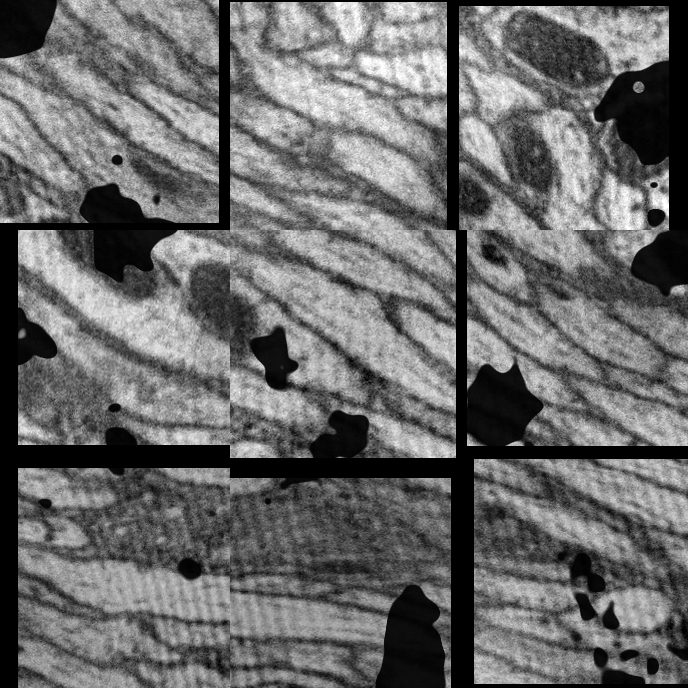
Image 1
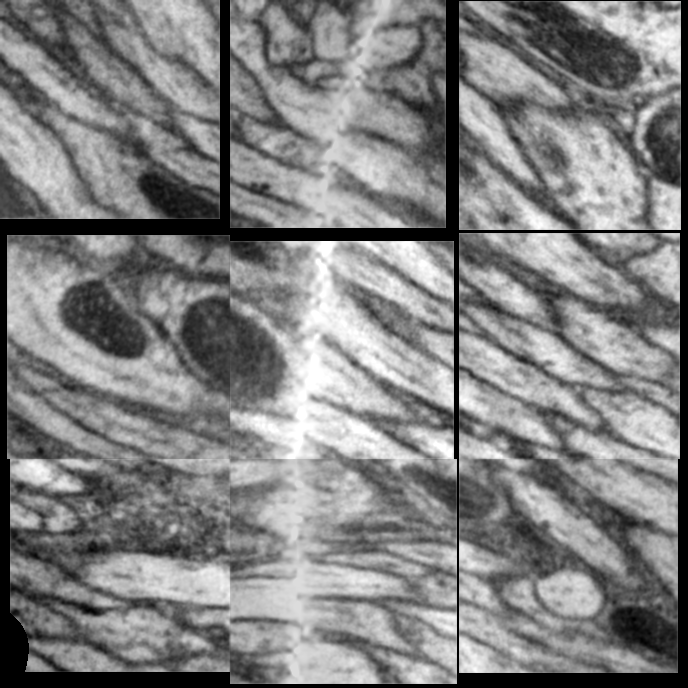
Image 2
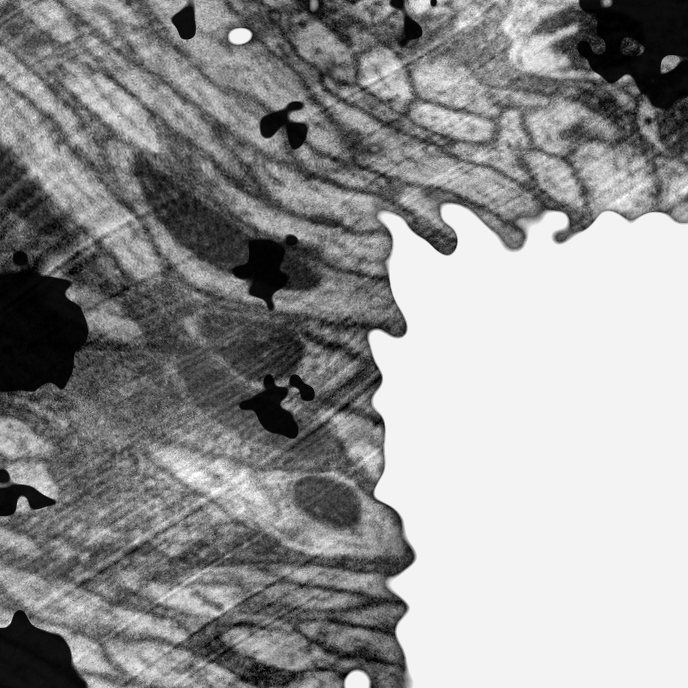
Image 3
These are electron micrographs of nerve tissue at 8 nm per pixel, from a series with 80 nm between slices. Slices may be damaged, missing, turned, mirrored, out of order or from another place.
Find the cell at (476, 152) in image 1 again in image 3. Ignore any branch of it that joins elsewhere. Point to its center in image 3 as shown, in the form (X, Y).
(554, 177)

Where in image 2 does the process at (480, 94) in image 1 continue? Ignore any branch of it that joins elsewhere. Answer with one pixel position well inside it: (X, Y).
(497, 69)

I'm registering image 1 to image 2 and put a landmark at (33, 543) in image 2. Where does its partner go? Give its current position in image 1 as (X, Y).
(31, 555)

